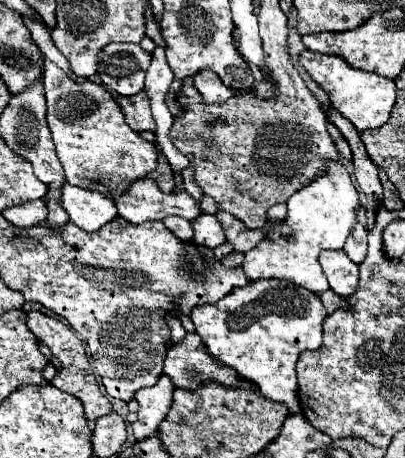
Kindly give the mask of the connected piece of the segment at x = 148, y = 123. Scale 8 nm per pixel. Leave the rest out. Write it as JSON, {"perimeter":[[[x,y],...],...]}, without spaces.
{"perimeter":[[[145,91],[133,95],[133,97],[121,97],[115,95],[115,103],[121,107],[127,125],[141,133],[141,131],[155,131],[155,121],[151,115],[151,105],[149,105],[149,97]]]}

